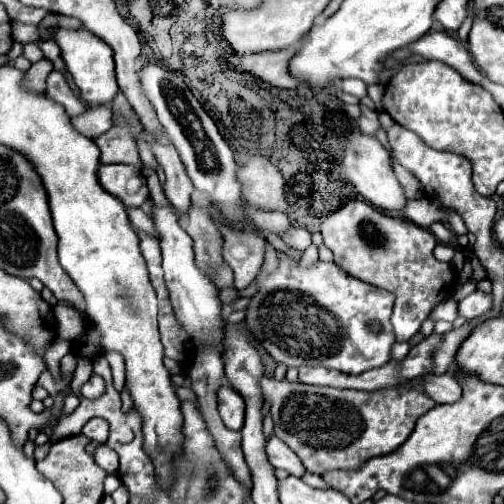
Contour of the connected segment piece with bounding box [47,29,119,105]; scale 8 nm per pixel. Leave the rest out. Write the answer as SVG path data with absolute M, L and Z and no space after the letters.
M55 29L47 37L57 41L59 49L61 49L61 57L67 65L67 71L73 77L73 83L79 87L81 97L89 105L109 105L119 91L117 79L115 79L115 63L113 63L111 47L107 47L107 43L103 43L101 39L95 39L95 35L91 35L85 29L79 29L79 31Z

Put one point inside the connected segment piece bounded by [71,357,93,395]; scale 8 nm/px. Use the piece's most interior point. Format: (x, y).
(84, 367)

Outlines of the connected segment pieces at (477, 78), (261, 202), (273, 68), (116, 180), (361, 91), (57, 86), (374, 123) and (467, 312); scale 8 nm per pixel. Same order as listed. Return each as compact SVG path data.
M429 31L421 39L413 41L407 49L417 57L437 59L437 61L443 61L443 63L455 67L467 81L473 81L473 83L483 81L483 75L477 71L477 67L469 65L469 61L473 61L473 59L471 59L467 47L445 31Z
M249 157L249 161L239 167L237 179L249 205L271 211L287 211L287 201L283 195L283 175L267 157Z
M295 49L249 53L243 61L243 69L253 73L255 77L263 79L269 85L275 85L281 89L295 89L301 81L297 77L293 77L287 69L289 59L293 55L295 55Z
M99 165L97 179L101 187L121 199L127 207L141 207L149 199L147 181L131 165Z
M343 79L343 81L341 81L341 87L343 87L347 93L351 93L351 95L355 95L355 97L359 97L359 99L363 99L363 97L367 95L365 85L363 85L361 81L357 81L357 79Z
M51 71L49 79L47 79L47 97L61 103L65 107L65 111L69 113L69 117L75 117L85 111L85 105L75 97L75 93L67 85L65 75L61 71Z
M361 107L361 117L359 117L359 129L367 135L375 135L379 129L379 119L377 119L377 111L369 109L369 107Z
M475 291L469 297L465 297L463 301L459 301L459 315L463 315L465 319L473 319L479 317L483 313L487 313L491 309L491 295Z

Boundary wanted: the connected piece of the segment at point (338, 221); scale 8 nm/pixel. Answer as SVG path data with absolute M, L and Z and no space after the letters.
M357 199L331 213L321 223L321 233L325 245L335 255L335 263L339 263L349 275L395 295L391 323L395 341L399 343L409 341L419 331L431 309L449 299L455 291L455 267L433 257L433 249L437 245L435 235L413 221L389 217L373 205Z

